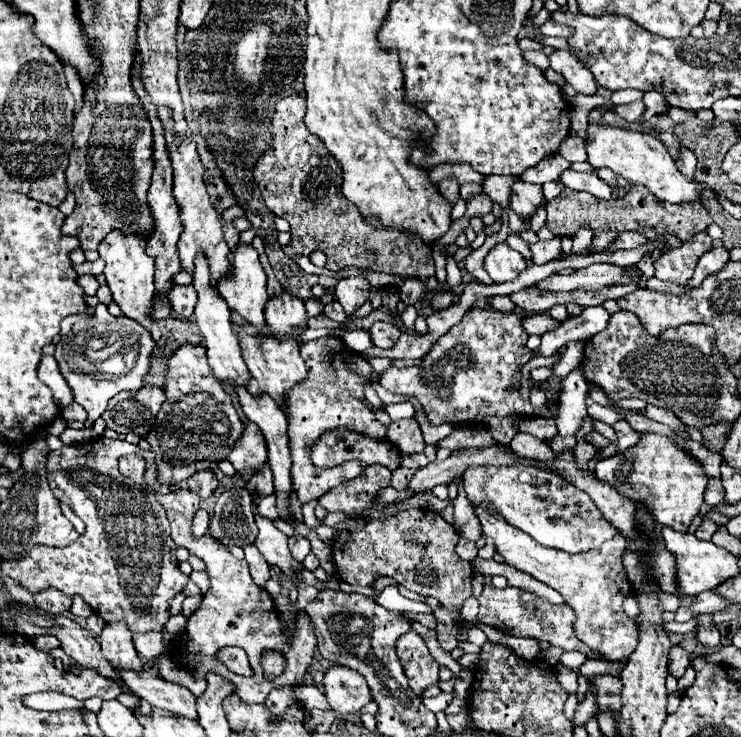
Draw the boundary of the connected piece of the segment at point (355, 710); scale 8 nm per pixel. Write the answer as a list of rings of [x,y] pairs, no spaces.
[[[332,666],[324,674],[324,694],[330,708],[344,716],[360,714],[360,710],[372,702],[372,694],[364,676],[344,666]]]

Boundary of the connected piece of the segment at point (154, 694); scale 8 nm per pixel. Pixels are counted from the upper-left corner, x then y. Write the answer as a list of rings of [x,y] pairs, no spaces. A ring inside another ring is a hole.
[[[120,672],[120,678],[132,688],[134,694],[148,700],[154,708],[164,708],[176,716],[198,720],[196,698],[188,688],[176,682],[168,682],[164,678],[152,676],[150,672],[142,672],[142,674]]]

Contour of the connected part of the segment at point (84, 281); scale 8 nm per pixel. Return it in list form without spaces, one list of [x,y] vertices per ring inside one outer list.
[[[92,274],[80,276],[80,278],[78,278],[78,284],[84,288],[86,296],[94,296],[96,290],[98,290],[98,280],[96,280],[96,276],[92,276]]]

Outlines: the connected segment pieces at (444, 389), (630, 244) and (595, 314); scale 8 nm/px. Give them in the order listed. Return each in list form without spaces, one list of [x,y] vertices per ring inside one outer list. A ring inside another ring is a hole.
[[[470,310],[432,346],[424,358],[422,370],[416,366],[396,368],[390,366],[380,374],[380,384],[392,394],[414,396],[424,406],[432,424],[456,422],[482,426],[486,416],[532,416],[540,414],[546,418],[556,416],[556,406],[534,408],[520,394],[508,394],[506,388],[512,384],[514,372],[530,360],[530,348],[526,346],[528,334],[522,328],[520,314],[494,312],[494,310]]]
[[[624,232],[616,238],[616,242],[608,244],[608,250],[616,250],[616,248],[638,248],[646,244],[646,236],[638,234],[638,232]]]
[[[592,306],[586,308],[580,316],[570,318],[562,322],[558,328],[546,332],[542,336],[542,344],[538,350],[532,352],[532,356],[554,356],[554,352],[562,346],[568,344],[570,340],[586,340],[592,338],[594,334],[602,332],[608,324],[610,314],[602,306]]]

